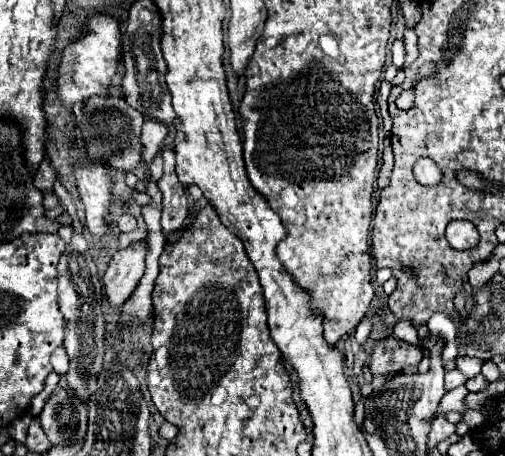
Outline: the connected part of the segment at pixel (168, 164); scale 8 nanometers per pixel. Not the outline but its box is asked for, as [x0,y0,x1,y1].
[157,148,189,234]

